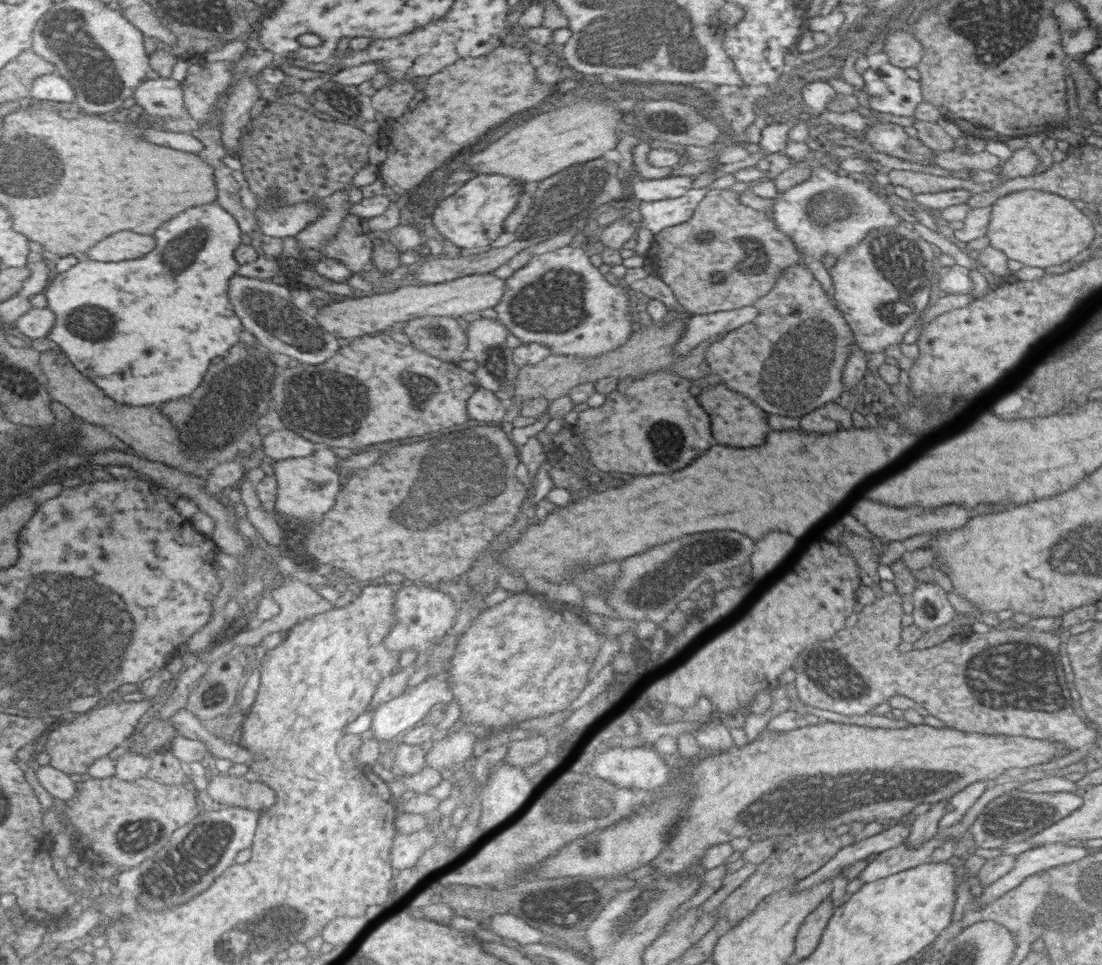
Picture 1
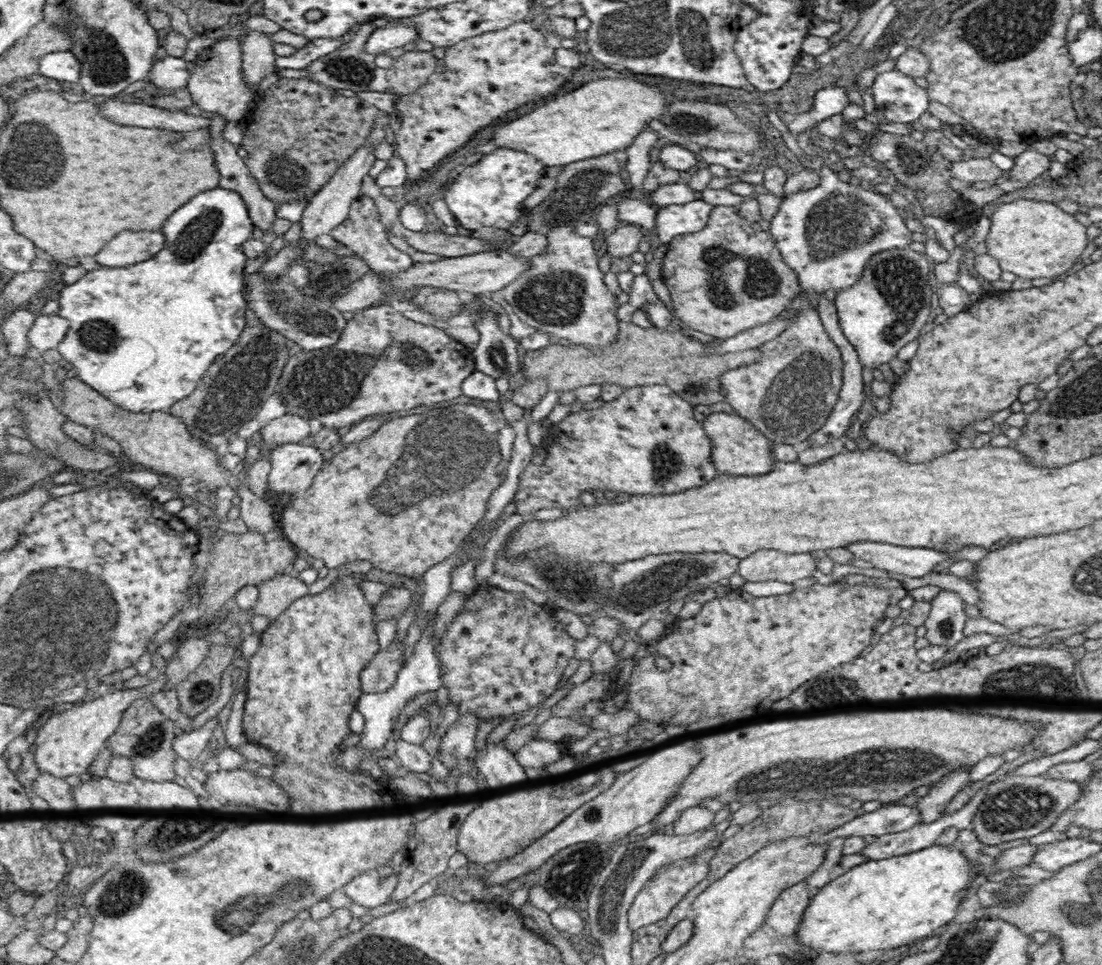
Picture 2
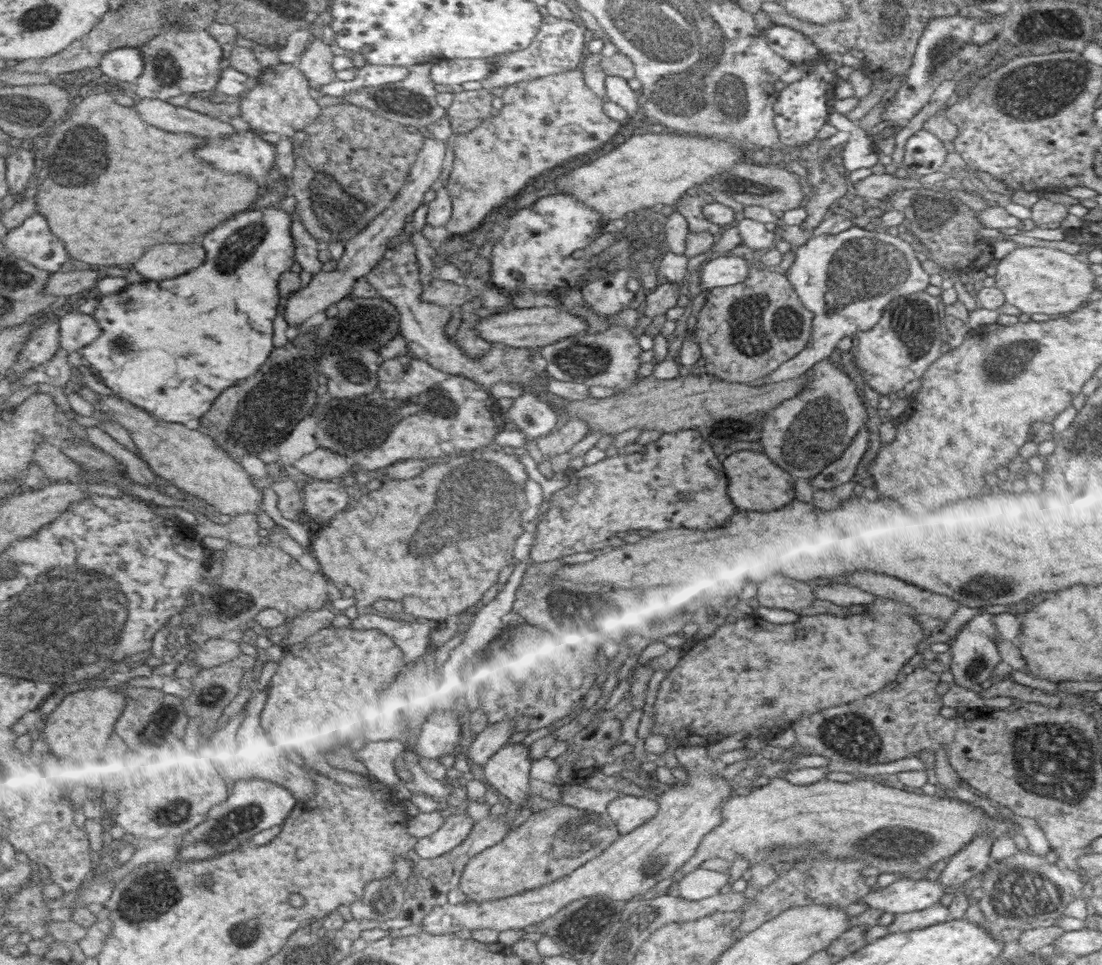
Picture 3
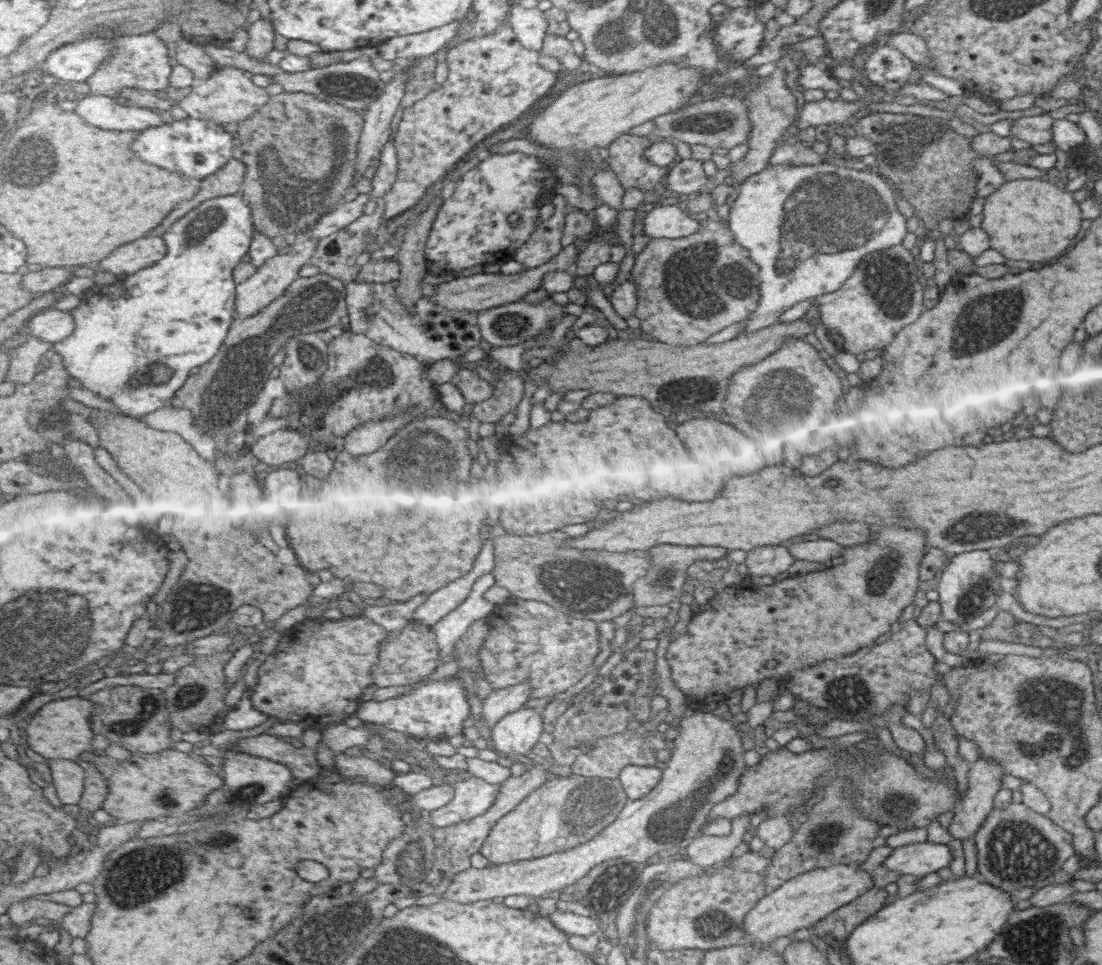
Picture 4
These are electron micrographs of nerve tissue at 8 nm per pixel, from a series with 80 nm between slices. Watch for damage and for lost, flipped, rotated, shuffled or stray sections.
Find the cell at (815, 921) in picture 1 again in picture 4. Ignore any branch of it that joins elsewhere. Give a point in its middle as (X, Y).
(802, 958)

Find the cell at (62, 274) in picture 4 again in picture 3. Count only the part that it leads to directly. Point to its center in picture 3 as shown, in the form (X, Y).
(83, 282)

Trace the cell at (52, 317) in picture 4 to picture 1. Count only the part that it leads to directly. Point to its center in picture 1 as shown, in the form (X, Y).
(38, 324)

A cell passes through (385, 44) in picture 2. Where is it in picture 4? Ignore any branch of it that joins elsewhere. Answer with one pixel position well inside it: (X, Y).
(427, 44)

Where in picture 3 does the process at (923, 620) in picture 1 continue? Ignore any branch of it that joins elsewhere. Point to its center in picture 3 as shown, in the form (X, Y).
(973, 654)

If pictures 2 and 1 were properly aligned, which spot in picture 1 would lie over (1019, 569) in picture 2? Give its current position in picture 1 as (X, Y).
(1001, 543)

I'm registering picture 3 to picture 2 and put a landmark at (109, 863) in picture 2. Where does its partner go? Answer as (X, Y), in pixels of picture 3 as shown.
(134, 867)

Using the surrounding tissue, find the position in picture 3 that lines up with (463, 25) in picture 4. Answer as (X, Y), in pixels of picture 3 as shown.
(527, 56)

